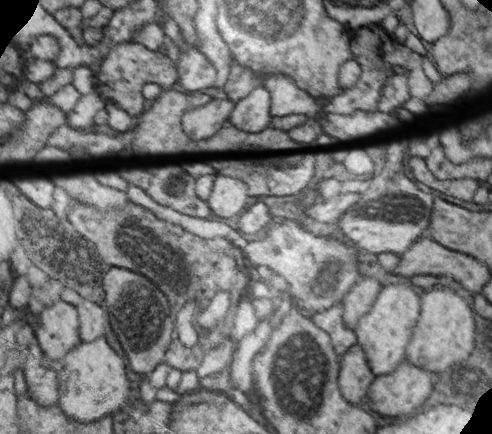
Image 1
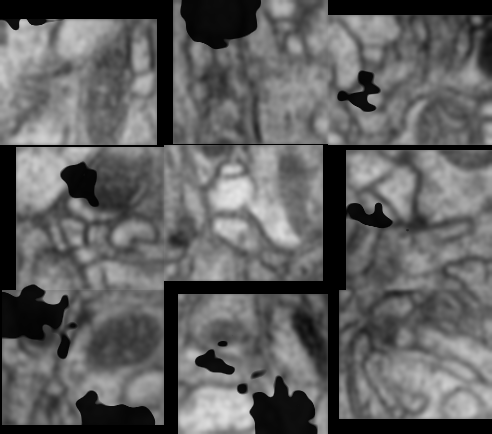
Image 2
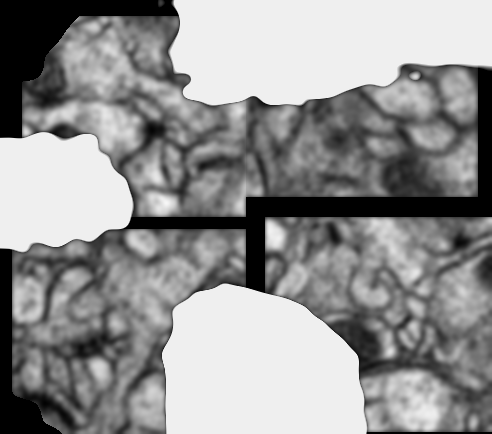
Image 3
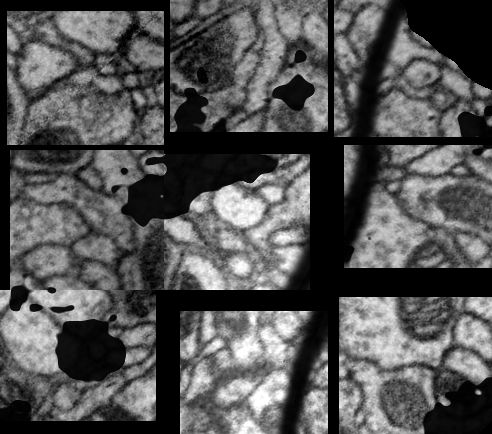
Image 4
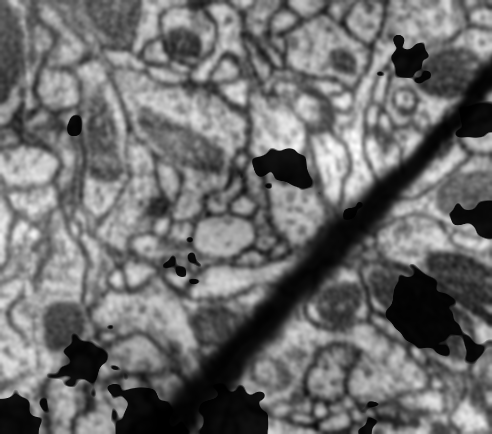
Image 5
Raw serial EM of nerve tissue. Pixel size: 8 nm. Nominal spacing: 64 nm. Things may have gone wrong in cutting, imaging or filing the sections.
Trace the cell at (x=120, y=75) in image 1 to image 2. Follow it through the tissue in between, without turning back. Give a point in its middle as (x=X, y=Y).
(x=322, y=18)

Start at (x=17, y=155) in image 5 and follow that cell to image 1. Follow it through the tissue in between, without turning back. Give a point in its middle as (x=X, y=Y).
(x=57, y=327)

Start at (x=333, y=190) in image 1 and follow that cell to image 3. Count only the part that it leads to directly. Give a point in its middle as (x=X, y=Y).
(x=202, y=153)

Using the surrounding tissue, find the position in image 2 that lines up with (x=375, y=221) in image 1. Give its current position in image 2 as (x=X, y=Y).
(x=303, y=348)

